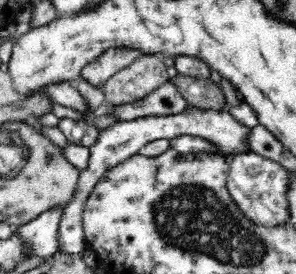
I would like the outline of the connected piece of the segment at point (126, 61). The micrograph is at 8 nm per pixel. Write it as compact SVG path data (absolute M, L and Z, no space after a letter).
M110 47L104 51L100 57L87 63L81 70L79 78L88 80L94 88L103 90L103 86L120 69L128 67L140 53L137 49L128 49L127 47Z

